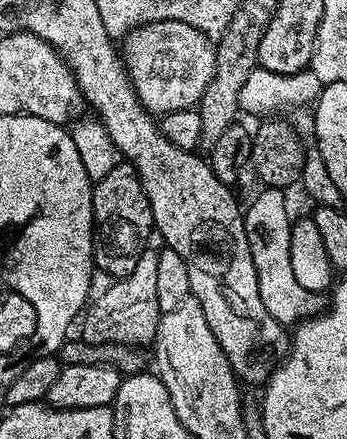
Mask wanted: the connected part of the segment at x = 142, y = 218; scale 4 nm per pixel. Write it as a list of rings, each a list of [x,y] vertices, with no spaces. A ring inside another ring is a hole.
[[[120,162],[104,178],[93,185],[94,189],[94,227],[96,239],[94,242],[94,266],[99,273],[107,272],[110,278],[121,278],[132,274],[136,266],[139,254],[147,247],[146,239],[154,228],[154,215],[150,209],[150,200],[146,197],[146,191],[142,180],[138,177],[138,169],[133,163]]]

